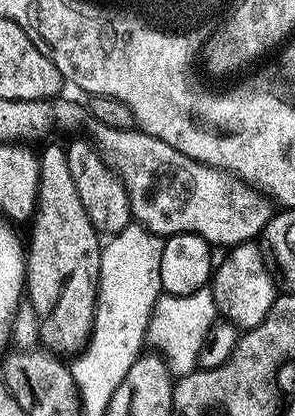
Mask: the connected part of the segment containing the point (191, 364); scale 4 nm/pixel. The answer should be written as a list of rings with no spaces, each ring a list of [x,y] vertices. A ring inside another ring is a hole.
[[[205,288],[190,296],[164,294],[156,301],[149,322],[147,341],[153,342],[165,358],[173,375],[183,376],[192,373],[200,365],[200,353],[209,332],[218,321],[215,296]]]

